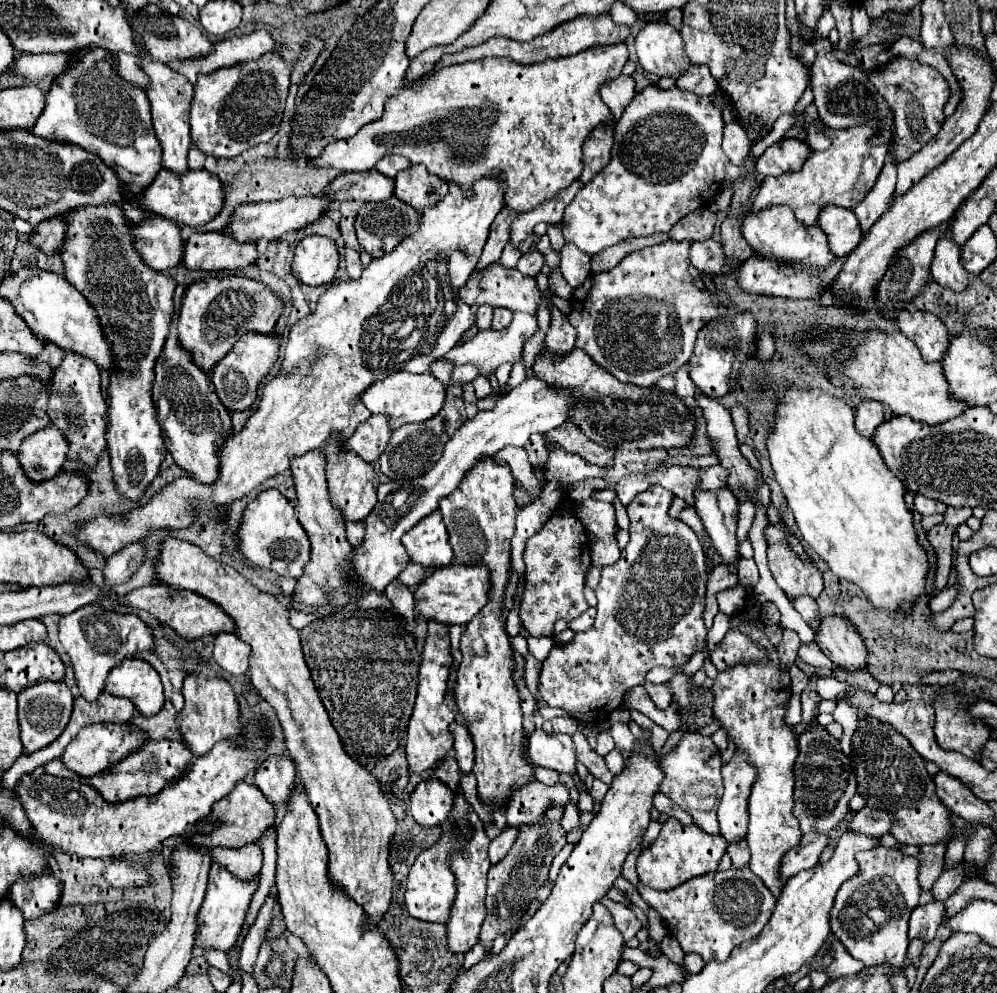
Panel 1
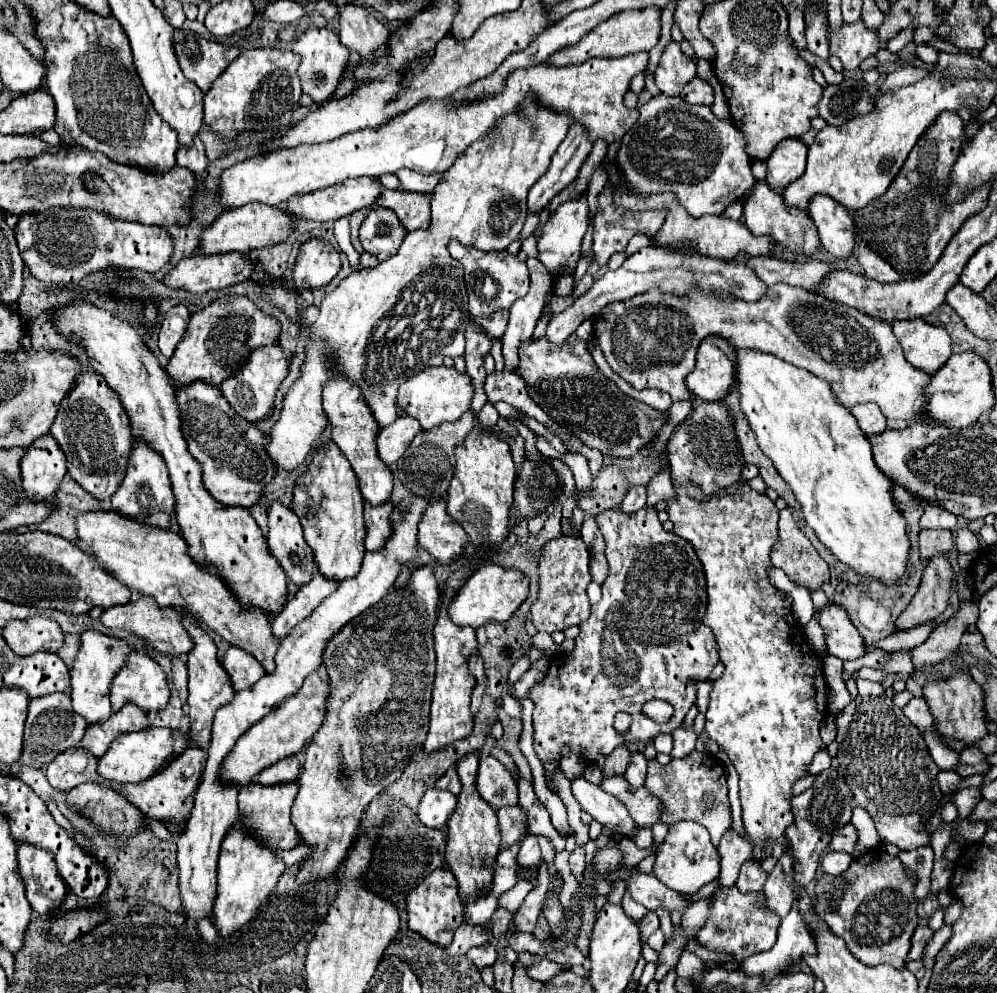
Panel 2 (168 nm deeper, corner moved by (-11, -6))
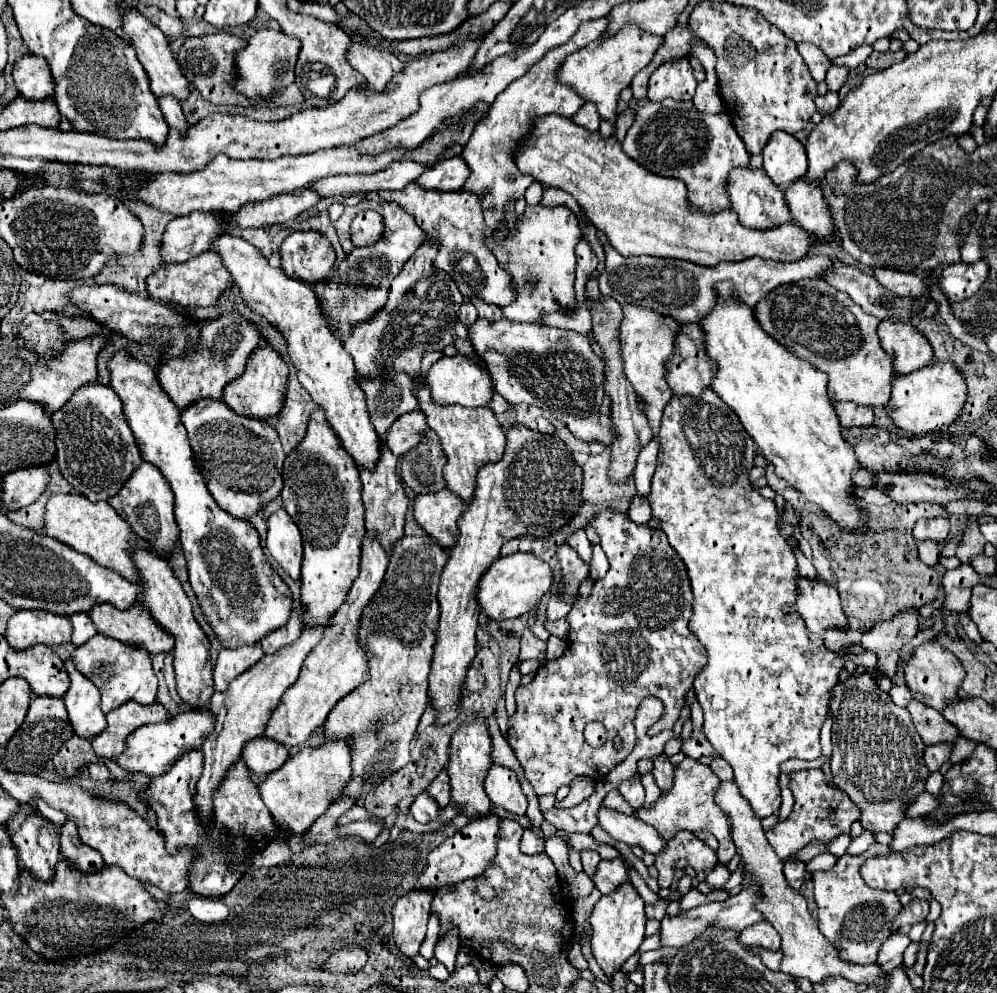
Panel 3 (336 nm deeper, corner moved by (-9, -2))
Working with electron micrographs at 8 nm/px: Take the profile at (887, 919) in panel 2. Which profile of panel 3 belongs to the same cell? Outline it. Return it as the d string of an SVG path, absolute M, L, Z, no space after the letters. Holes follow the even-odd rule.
M867 854L841 856L831 870L813 872L815 902L819 906L819 930L837 948L839 958L851 964L873 964L879 946L889 938L889 926L901 910L895 892L873 890L861 880L859 868Z

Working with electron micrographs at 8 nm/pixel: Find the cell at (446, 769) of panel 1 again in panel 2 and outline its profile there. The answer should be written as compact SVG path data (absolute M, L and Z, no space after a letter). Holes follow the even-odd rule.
M451 768L451 770L447 770L447 774L443 774L443 778L439 778L439 782L435 784L437 788L441 788L441 790L449 790L451 794L459 794L461 792L461 782L459 782L459 776L457 776L457 770L455 768Z

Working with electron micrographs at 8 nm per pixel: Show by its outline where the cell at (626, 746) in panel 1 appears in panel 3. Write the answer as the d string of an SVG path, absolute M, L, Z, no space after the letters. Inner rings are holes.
M635 774L633 778L621 782L619 786L619 792L623 794L623 798L627 800L627 804L633 808L633 810L639 810L643 806L643 800L645 800L645 792L643 792L643 786L641 786L641 776Z

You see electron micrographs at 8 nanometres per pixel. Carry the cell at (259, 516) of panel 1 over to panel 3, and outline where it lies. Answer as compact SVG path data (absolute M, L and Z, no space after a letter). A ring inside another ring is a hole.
M277 510L267 520L267 548L269 554L279 562L279 566L293 578L301 576L303 542L297 524L289 518L285 510Z

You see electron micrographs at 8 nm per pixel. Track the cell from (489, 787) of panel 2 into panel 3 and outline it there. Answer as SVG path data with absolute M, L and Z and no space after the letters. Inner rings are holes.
M493 764L485 778L485 792L493 804L503 806L517 816L527 812L527 798L521 792L517 776L509 768Z

